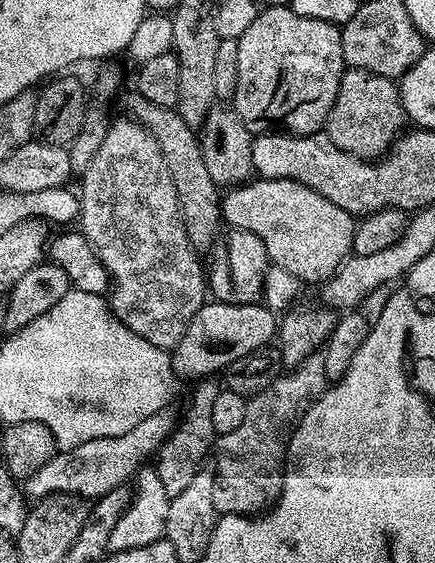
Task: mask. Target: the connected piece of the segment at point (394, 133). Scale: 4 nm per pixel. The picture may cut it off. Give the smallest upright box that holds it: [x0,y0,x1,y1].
[324,68,406,160]

